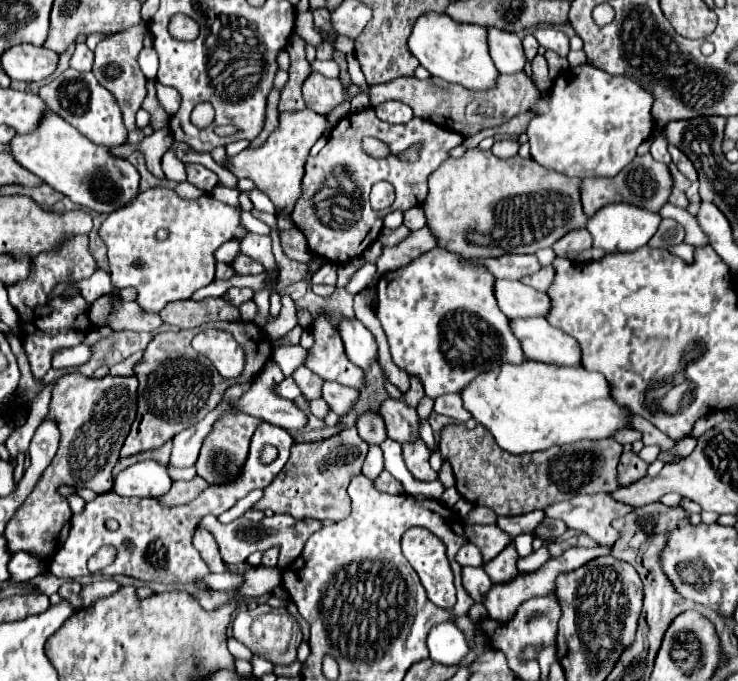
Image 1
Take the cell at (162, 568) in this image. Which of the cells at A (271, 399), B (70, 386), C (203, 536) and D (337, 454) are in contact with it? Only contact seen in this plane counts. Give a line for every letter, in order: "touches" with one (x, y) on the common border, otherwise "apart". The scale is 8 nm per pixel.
A: touches (278, 425)
B: touches (64, 542)
C: touches (199, 551)
D: touches (282, 468)

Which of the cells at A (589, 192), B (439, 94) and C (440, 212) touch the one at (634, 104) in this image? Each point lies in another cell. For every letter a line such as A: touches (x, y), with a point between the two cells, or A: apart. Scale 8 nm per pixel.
A: touches (610, 176)
B: touches (534, 104)
C: touches (555, 169)

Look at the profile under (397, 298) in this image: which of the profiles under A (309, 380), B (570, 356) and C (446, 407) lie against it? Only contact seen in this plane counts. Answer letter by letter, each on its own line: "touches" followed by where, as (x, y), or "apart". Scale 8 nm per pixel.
A: apart
B: touches (518, 339)
C: touches (447, 393)

